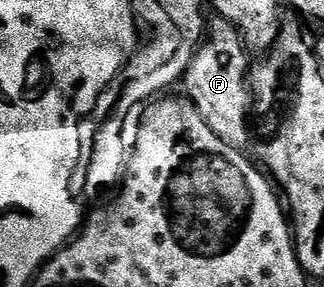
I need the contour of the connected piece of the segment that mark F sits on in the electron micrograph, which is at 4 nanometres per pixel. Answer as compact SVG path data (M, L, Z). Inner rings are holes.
M225 21L217 22L211 25L210 31L208 27L210 40L198 52L193 52L184 76L187 91L185 94L218 137L228 141L232 146L242 149L247 146L245 143L249 141L250 135L252 139L252 96L248 82L248 62L246 63L248 51L243 44L242 36L233 25Z

